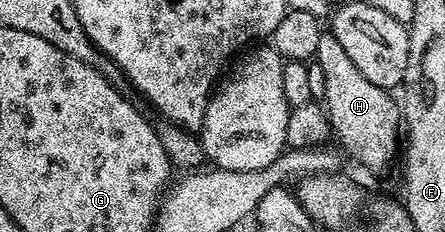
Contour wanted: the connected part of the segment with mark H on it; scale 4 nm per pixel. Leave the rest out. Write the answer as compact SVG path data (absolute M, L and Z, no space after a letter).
M323 32L319 36L319 48L317 49L317 57L316 62L320 65L321 71L323 71L324 75L324 87L326 88L326 94L323 99L323 110L324 113L327 115L327 126L328 129L331 131L331 134L334 134L335 137L338 138L341 143L339 143L340 149L344 151L346 155L349 154L351 157L354 158L355 161L358 162L361 166L366 166L369 170L385 170L388 168L389 165L393 162L393 157L398 157L399 148L397 152L397 137L402 137L403 134L403 115L401 112L401 108L398 102L398 99L393 99L394 96L390 91L384 90L383 88L379 88L375 84L371 84L371 80L367 80L367 76L363 76L363 72L359 72L359 68L355 68L355 63L351 60L351 56L347 56L347 52L339 44L339 40L335 40L335 36L332 32Z

